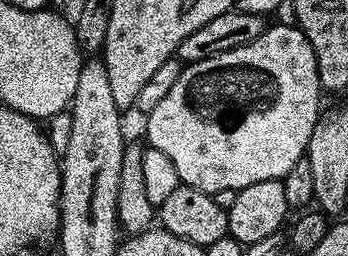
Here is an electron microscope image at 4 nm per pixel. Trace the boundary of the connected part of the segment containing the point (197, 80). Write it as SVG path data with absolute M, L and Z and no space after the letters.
M272 26L265 27L263 36L254 38L253 44L238 46L233 52L223 52L218 54L215 60L203 60L197 64L185 67L178 82L158 108L155 108L150 114L152 120L152 140L151 147L160 148L170 162L174 162L174 170L178 170L178 178L181 184L188 184L191 188L207 191L217 188L241 189L246 186L254 186L254 182L263 180L283 180L284 175L297 164L298 161L305 159L306 149L310 142L312 125L320 117L322 105L320 105L320 96L322 89L320 87L320 75L318 74L318 62L312 58L312 48L310 42L304 38L304 31L298 26Z

